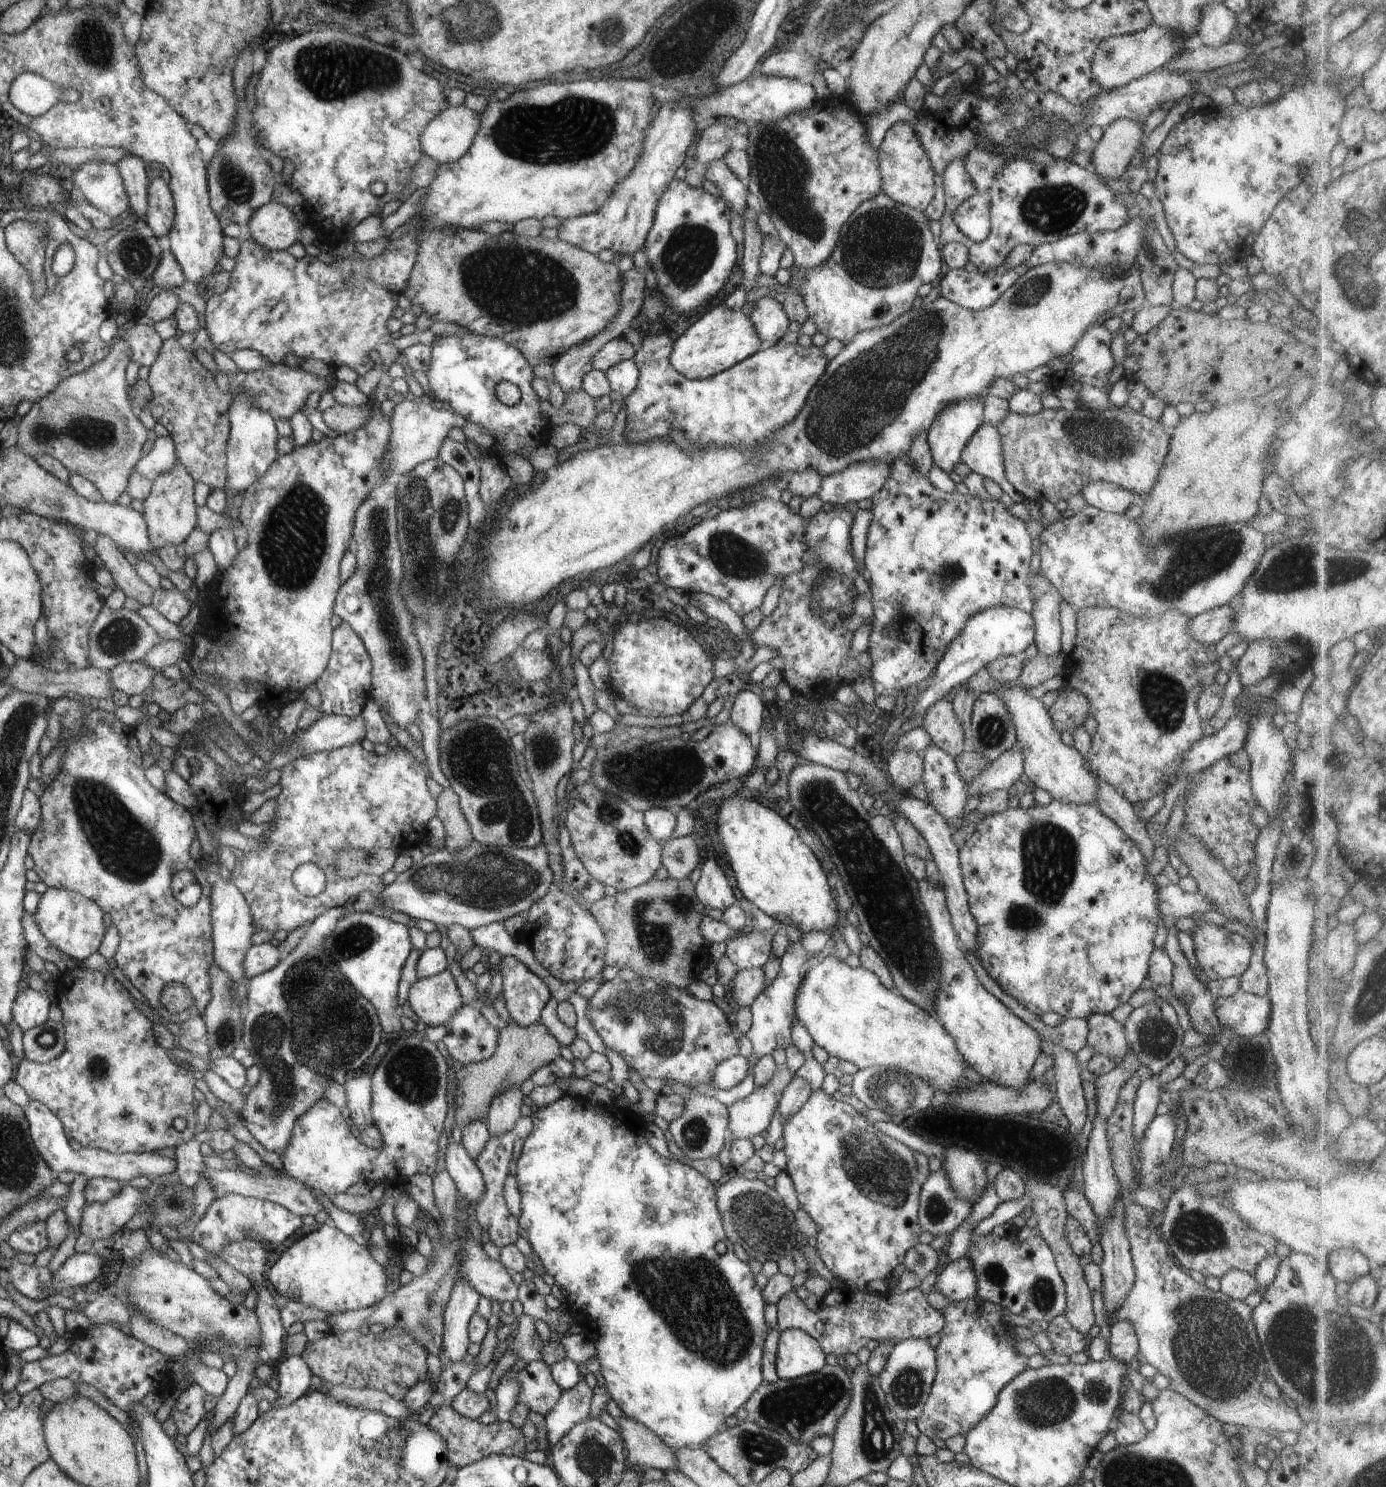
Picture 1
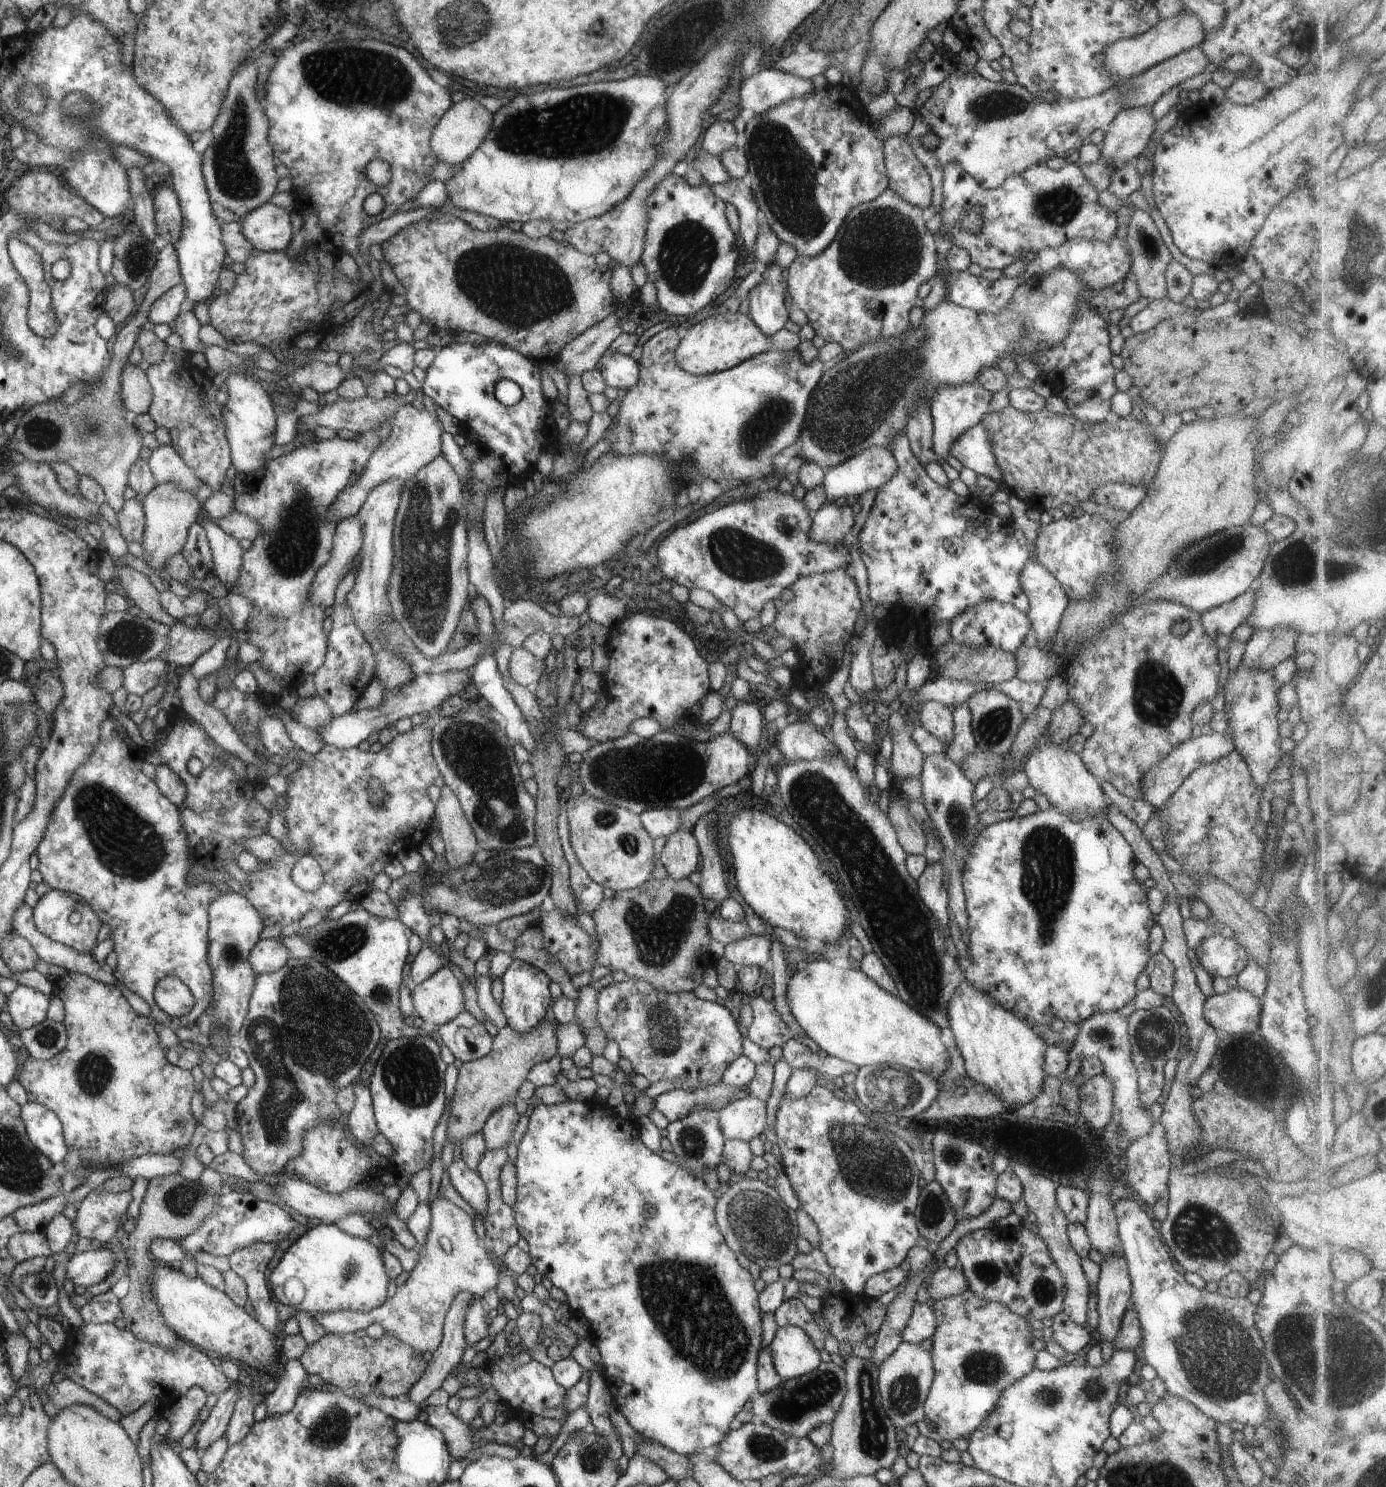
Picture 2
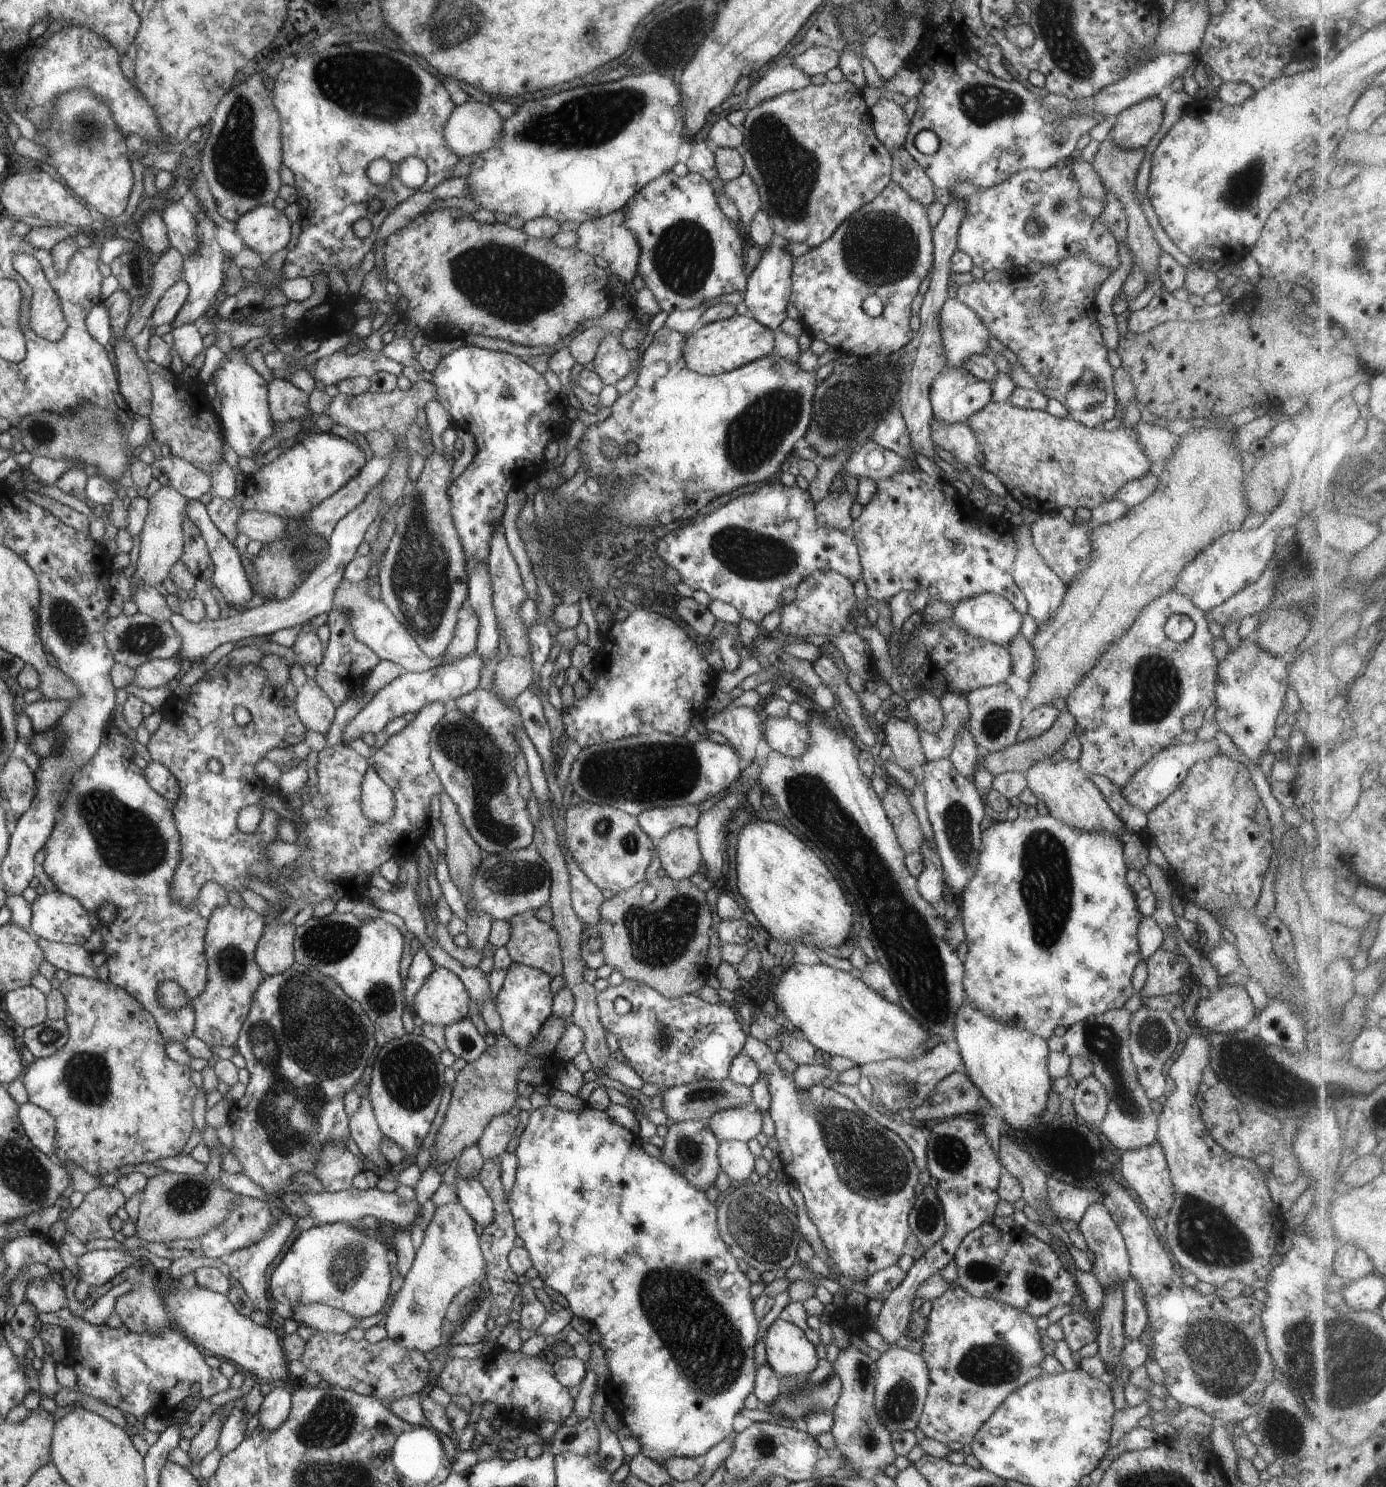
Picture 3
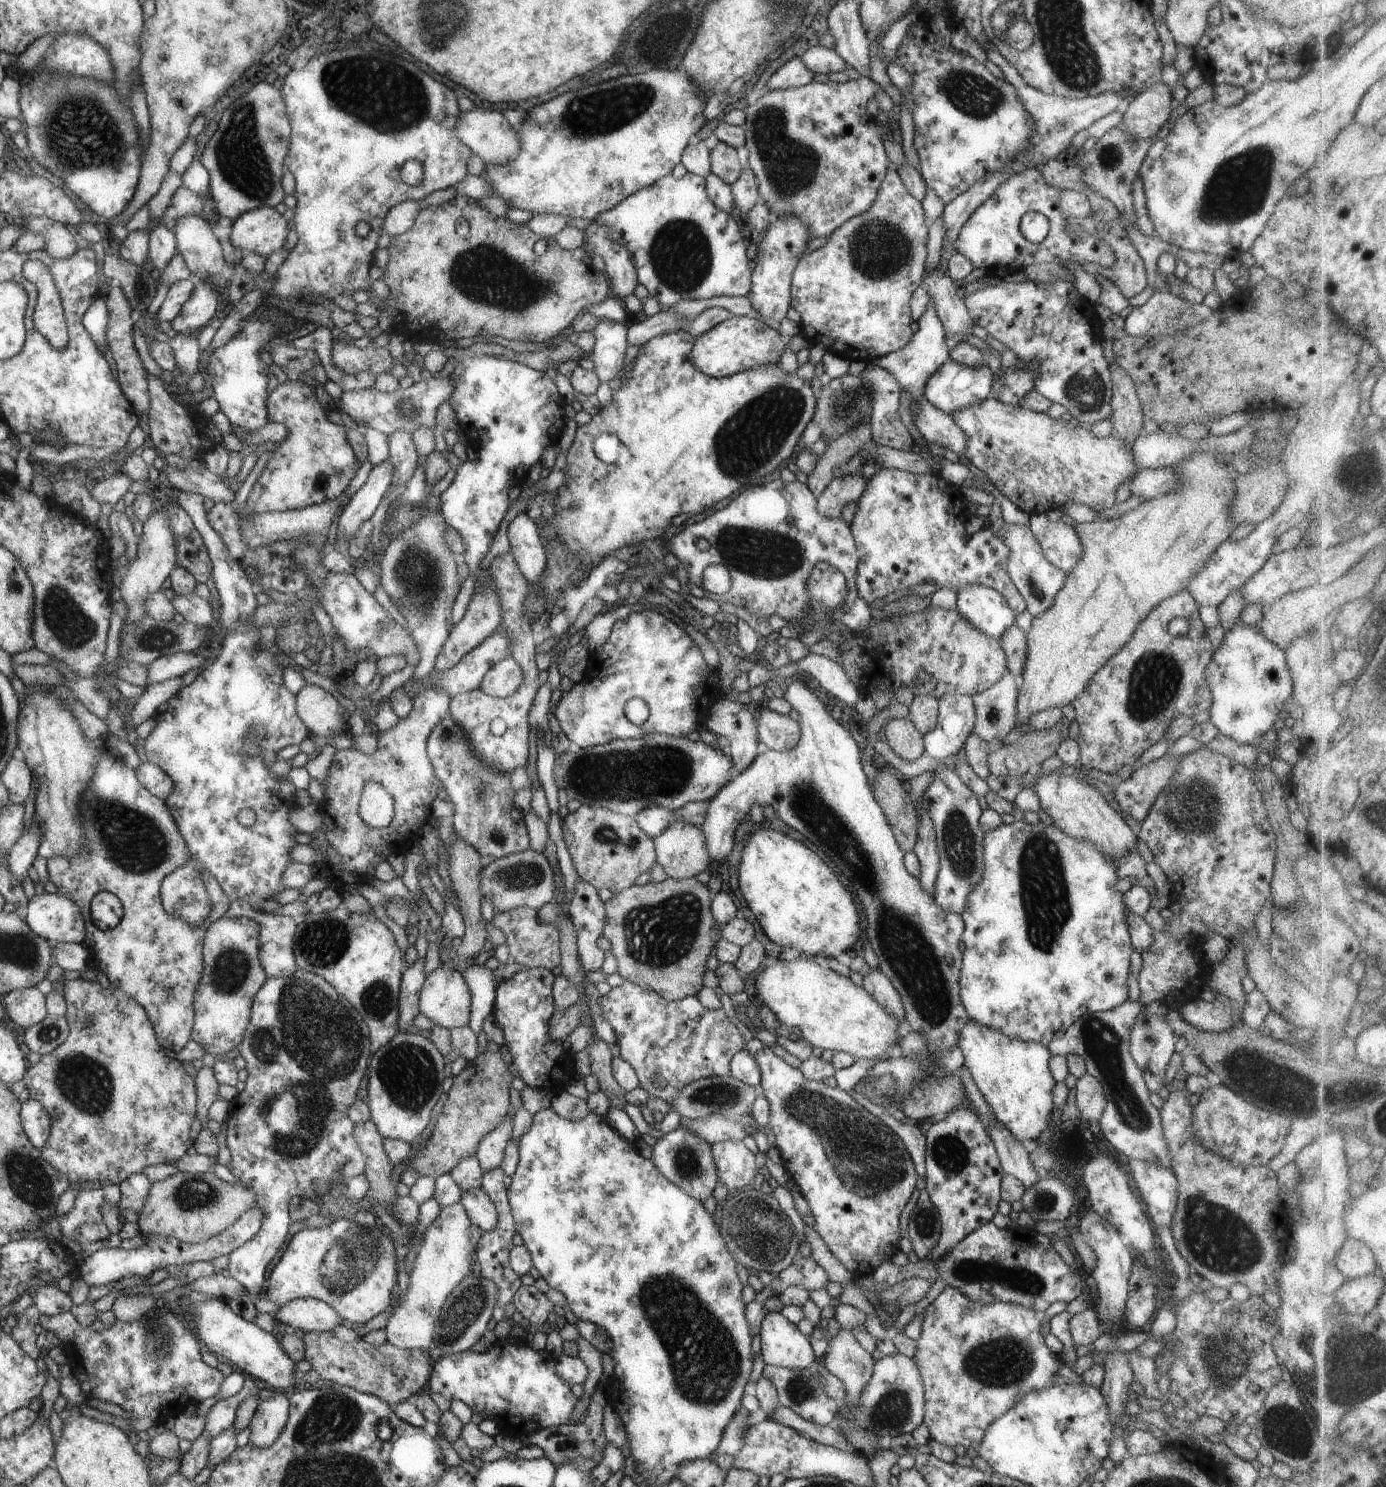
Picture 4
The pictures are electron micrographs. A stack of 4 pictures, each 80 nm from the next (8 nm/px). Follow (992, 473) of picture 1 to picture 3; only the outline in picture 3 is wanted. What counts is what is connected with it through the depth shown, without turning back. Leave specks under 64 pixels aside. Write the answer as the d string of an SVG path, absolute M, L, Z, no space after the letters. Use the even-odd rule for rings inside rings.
M931 420L931 439L934 445L948 450L962 464L983 465L983 454L976 435L964 423L948 424Z

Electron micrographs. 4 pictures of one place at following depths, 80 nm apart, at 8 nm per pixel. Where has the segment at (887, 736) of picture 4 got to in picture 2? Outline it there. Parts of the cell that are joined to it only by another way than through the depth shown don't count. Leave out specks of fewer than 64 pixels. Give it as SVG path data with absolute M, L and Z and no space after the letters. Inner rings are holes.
M894 710L888 719L888 731L892 733L893 749L886 763L891 776L916 776L922 772L926 757L913 741L906 720Z

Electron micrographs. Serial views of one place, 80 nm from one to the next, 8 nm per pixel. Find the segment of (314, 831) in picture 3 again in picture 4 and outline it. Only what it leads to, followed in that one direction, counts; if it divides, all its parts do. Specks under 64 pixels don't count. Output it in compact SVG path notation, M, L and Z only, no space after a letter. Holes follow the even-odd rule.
M430 687L418 693L412 699L412 702L412 710L407 717L399 719L393 728L378 733L377 748L372 754L364 754L356 749L336 750L333 754L327 785L324 787L325 795L322 802L318 804L319 811L324 815L325 831L323 833L312 833L312 842L310 844L321 852L319 862L313 866L315 870L314 878L326 878L329 886L336 888L340 893L344 892L342 886L344 882L341 878L339 866L334 866L329 862L326 854L328 846L336 848L336 852L342 856L342 868L350 873L354 872L358 877L356 887L360 887L365 884L367 877L370 876L367 872L370 864L373 864L376 868L378 863L386 861L391 854L404 854L408 852L410 847L413 847L414 843L418 843L418 829L428 822L428 818L431 818L432 808L430 808L430 802L436 798L436 792L443 788L442 781L437 777L436 769L429 759L427 742L433 732L433 728L449 715L452 696L448 691ZM370 782L380 783L393 798L395 815L388 826L382 828L368 826L360 816L359 802L361 801L361 792L364 785Z

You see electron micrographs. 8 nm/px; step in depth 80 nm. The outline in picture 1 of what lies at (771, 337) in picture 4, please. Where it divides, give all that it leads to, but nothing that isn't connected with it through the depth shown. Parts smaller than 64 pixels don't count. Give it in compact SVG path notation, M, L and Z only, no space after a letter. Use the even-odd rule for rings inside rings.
M716 306L674 341L669 359L671 365L684 376L705 379L757 353L762 341L746 312Z

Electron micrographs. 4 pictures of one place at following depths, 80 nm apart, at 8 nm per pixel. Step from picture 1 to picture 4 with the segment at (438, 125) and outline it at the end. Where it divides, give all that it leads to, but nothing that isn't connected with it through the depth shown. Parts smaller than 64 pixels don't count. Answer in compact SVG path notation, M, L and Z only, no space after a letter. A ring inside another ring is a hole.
M485 109L462 112L457 122L457 134L476 156L480 156L486 165L503 165L512 162L520 152L519 130L515 129L500 112Z

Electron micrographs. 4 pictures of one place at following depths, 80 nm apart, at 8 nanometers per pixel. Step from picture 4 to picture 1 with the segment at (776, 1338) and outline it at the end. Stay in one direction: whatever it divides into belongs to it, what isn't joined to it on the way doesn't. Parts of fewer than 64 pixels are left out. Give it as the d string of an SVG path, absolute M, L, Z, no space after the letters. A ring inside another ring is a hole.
M786 1329L780 1333L775 1369L780 1379L795 1379L814 1374L826 1365L826 1354L807 1332Z

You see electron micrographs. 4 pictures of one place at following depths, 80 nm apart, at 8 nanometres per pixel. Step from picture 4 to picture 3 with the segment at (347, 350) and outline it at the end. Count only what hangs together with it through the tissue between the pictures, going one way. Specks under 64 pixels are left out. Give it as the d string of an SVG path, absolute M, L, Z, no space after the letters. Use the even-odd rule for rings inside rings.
M340 349L332 355L318 359L316 370L311 375L315 382L323 382L326 386L347 378L370 378L380 371L397 377L402 373L402 368L400 363L388 358L382 351L360 349L355 354L348 355L344 349Z

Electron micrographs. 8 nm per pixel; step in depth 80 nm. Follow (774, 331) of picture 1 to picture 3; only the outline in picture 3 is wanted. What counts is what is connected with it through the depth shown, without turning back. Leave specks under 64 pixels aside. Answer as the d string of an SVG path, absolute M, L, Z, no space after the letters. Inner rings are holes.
M784 238L772 240L764 249L760 262L750 273L747 289L743 292L743 301L750 316L773 331L787 318L786 306L791 295L793 257L784 248L787 243Z

